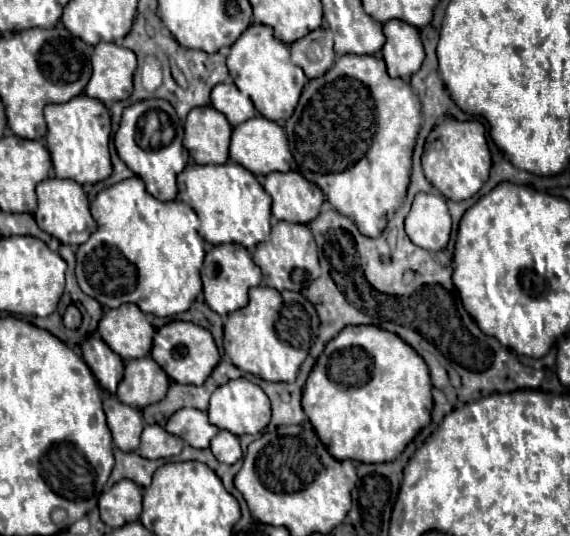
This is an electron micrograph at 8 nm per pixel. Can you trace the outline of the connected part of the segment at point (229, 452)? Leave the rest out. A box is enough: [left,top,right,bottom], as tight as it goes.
[211,430,243,464]

